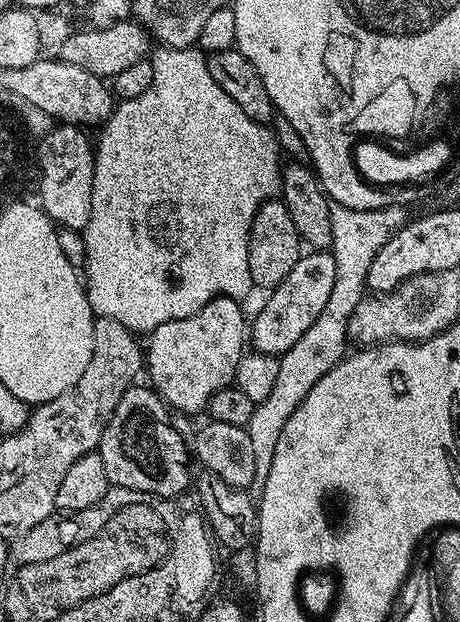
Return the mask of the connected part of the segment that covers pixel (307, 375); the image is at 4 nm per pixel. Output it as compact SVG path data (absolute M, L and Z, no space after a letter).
M331 203L332 233L335 240L354 239L354 271L339 269L336 273L336 285L332 285L332 297L328 297L324 313L320 313L320 317L316 317L314 324L304 332L304 337L300 337L300 341L296 341L296 345L286 351L284 366L282 372L276 376L272 393L268 393L268 397L264 397L264 401L255 406L252 421L245 427L248 437L252 437L252 453L256 453L256 473L249 486L251 492L261 492L268 477L268 469L272 469L272 453L276 453L276 445L288 417L296 413L300 401L308 397L312 385L316 385L316 381L320 381L320 377L324 377L324 373L331 371L347 354L348 321L354 312L355 297L361 296L367 290L368 268L371 267L376 253L380 253L380 249L393 237L395 231L399 231L408 222L406 210L402 205L387 205L380 209L357 211L339 203Z

